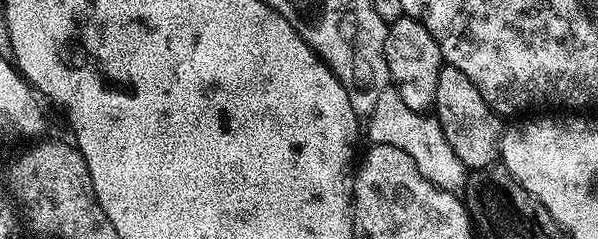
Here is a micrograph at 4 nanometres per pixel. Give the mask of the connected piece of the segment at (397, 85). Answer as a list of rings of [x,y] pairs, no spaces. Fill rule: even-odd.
[[[397,18],[386,28],[384,60],[388,64],[393,89],[398,91],[400,100],[404,100],[404,104],[413,110],[429,111],[436,100],[436,80],[440,80],[444,65],[440,48],[436,40],[432,40],[432,32],[428,32],[428,28],[424,28],[424,24],[416,18]]]

